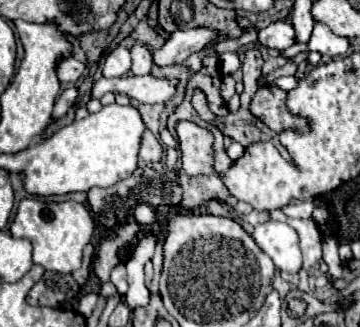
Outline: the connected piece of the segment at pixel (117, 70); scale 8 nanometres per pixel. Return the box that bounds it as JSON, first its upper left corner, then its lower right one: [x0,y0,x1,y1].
[101,46,131,78]

